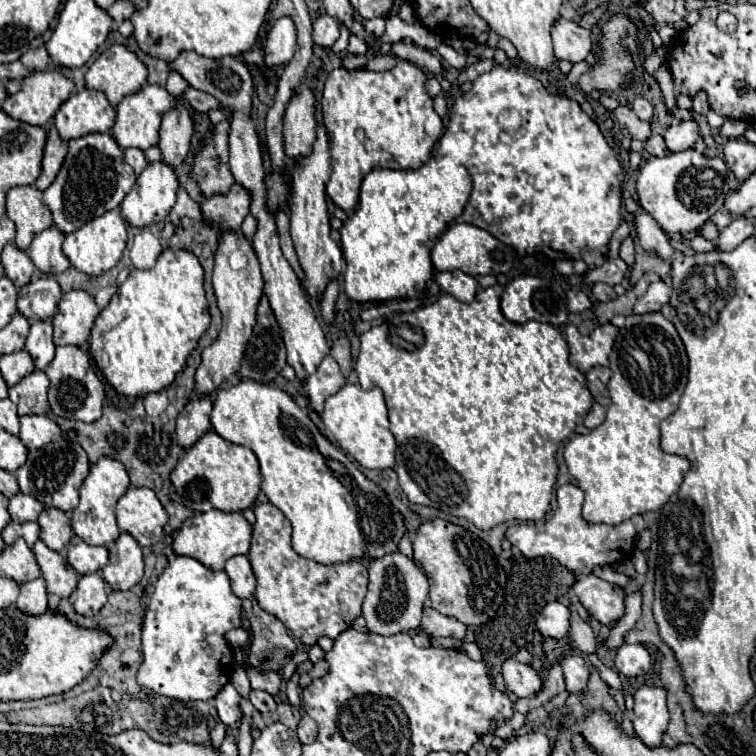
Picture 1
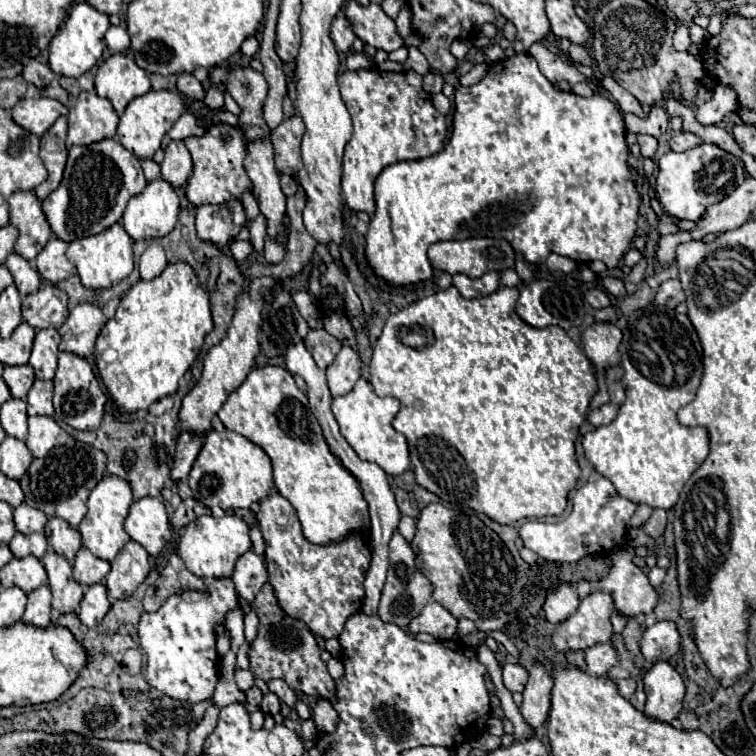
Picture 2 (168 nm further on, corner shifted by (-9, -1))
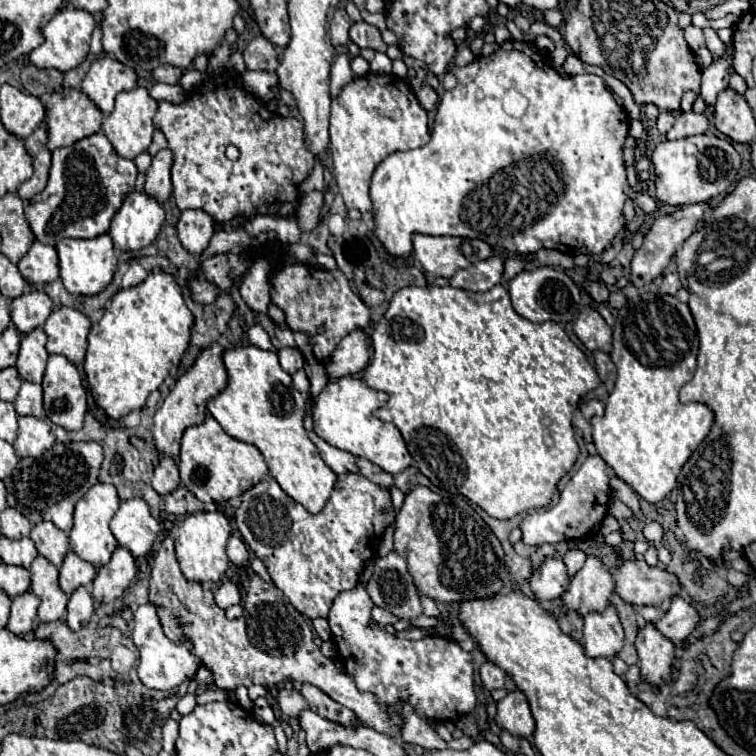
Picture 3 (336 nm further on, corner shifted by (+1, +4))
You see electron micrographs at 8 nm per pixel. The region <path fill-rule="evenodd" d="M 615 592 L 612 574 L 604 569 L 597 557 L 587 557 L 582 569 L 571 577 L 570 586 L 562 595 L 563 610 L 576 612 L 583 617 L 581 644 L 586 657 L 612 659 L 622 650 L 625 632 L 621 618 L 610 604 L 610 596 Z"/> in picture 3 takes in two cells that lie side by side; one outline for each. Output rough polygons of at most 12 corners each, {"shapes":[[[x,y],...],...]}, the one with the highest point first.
{"shapes":[[[587,557],[562,595],[563,610],[602,613],[615,592],[612,574]],[[611,604],[583,617],[586,657],[612,659],[622,650],[621,618]]]}

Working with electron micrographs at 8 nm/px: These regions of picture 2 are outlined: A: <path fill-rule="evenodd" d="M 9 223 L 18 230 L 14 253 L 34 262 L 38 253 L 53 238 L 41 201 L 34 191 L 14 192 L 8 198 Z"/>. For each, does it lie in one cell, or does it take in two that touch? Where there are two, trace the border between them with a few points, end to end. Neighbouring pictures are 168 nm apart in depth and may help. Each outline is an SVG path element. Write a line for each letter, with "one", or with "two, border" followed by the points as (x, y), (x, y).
A: one

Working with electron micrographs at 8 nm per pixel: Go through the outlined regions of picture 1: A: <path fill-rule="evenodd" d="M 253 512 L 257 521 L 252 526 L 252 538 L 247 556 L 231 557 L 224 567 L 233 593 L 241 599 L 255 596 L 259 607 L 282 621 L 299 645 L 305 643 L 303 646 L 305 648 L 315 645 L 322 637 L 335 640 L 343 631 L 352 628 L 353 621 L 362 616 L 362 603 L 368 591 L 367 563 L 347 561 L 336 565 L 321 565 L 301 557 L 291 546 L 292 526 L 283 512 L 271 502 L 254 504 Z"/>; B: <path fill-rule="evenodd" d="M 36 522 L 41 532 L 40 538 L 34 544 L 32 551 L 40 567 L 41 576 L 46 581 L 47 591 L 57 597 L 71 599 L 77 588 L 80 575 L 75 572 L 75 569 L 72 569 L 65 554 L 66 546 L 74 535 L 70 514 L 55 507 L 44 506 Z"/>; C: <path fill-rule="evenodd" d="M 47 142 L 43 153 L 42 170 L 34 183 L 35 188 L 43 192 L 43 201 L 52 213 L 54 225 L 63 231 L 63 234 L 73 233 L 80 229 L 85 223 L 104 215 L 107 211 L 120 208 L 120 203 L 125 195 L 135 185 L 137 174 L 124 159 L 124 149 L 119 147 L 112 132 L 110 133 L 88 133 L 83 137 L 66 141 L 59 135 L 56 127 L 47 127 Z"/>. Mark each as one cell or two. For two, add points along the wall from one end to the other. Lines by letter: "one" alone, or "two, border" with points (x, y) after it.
A: two, border (247, 556), (255, 578), (255, 595)
B: two, border (40, 537), (50, 548), (64, 552)
C: two, border (69, 142), (67, 152), (56, 177), (44, 191)

